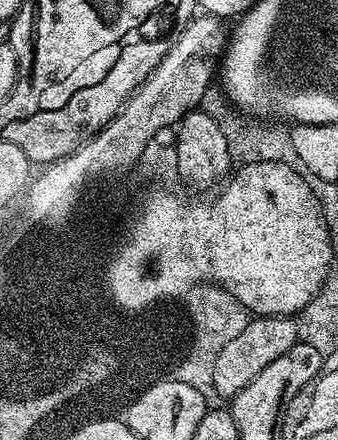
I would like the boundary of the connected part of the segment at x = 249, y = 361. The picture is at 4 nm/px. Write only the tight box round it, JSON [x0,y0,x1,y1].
[212,316,299,398]

